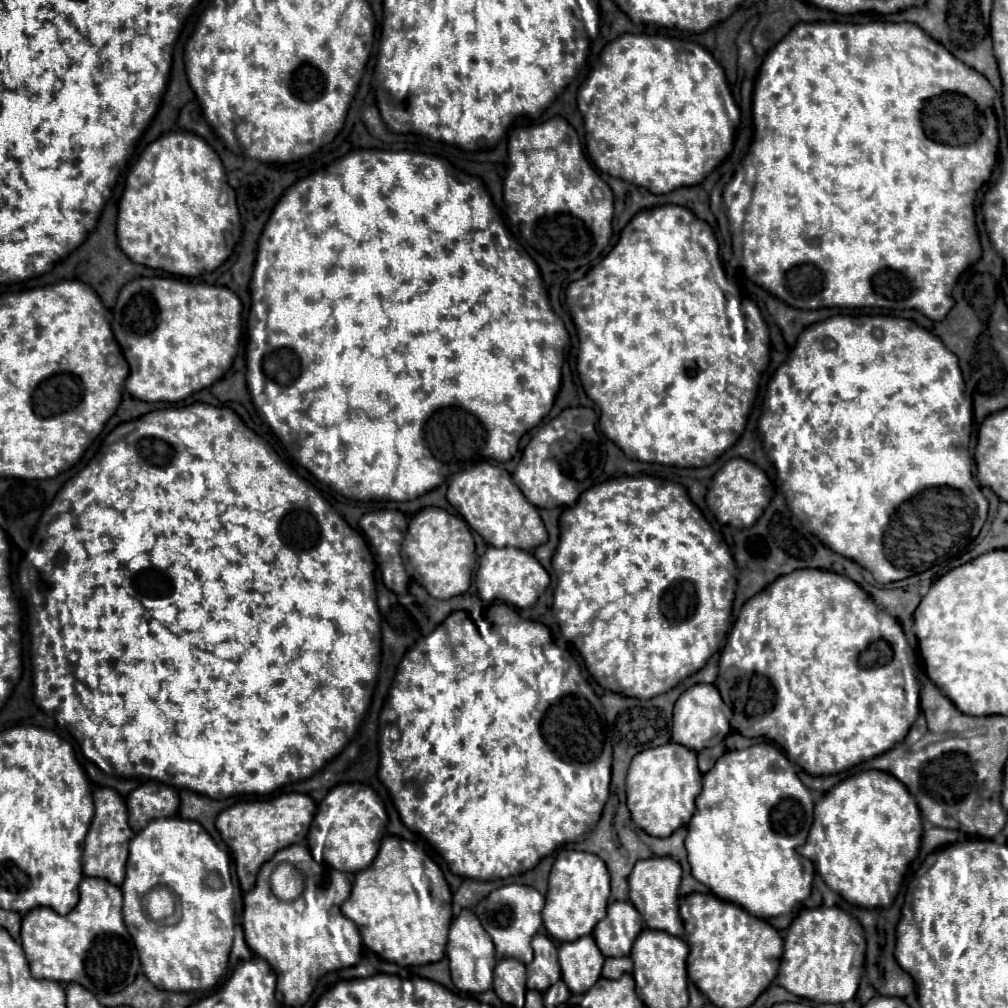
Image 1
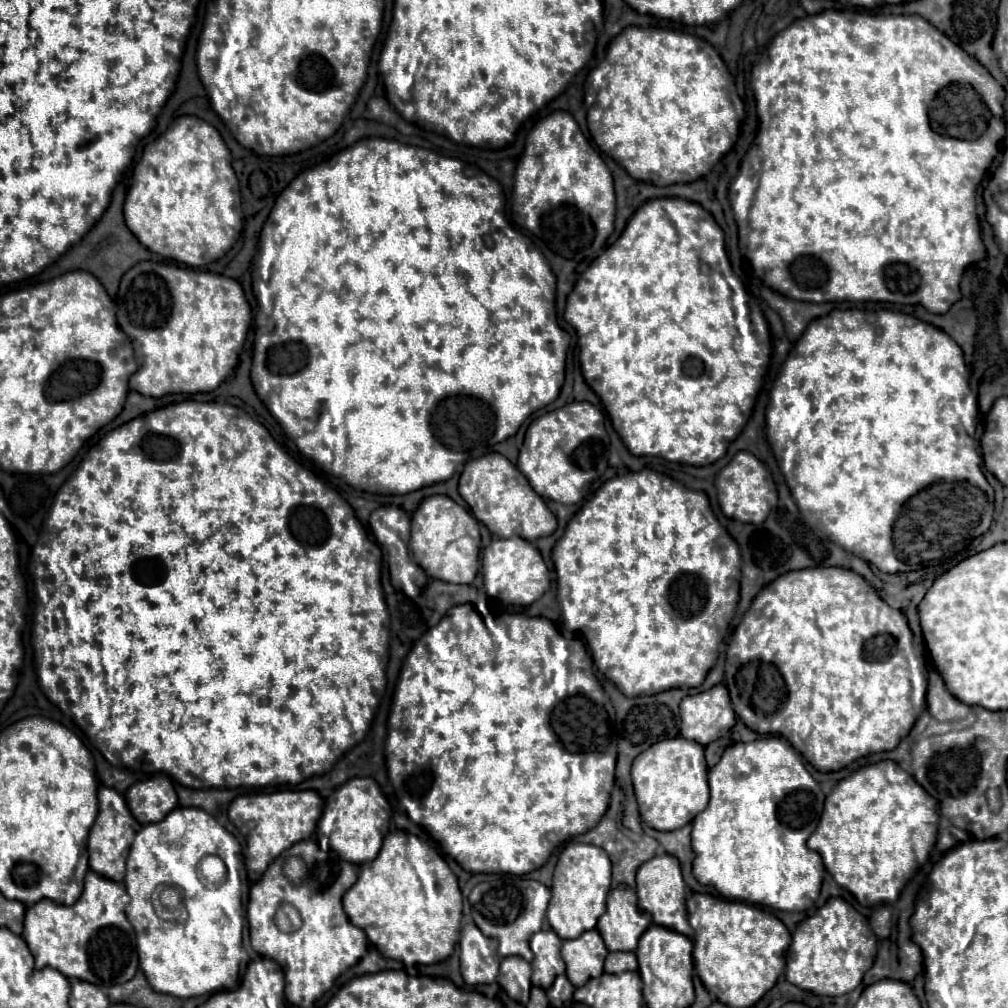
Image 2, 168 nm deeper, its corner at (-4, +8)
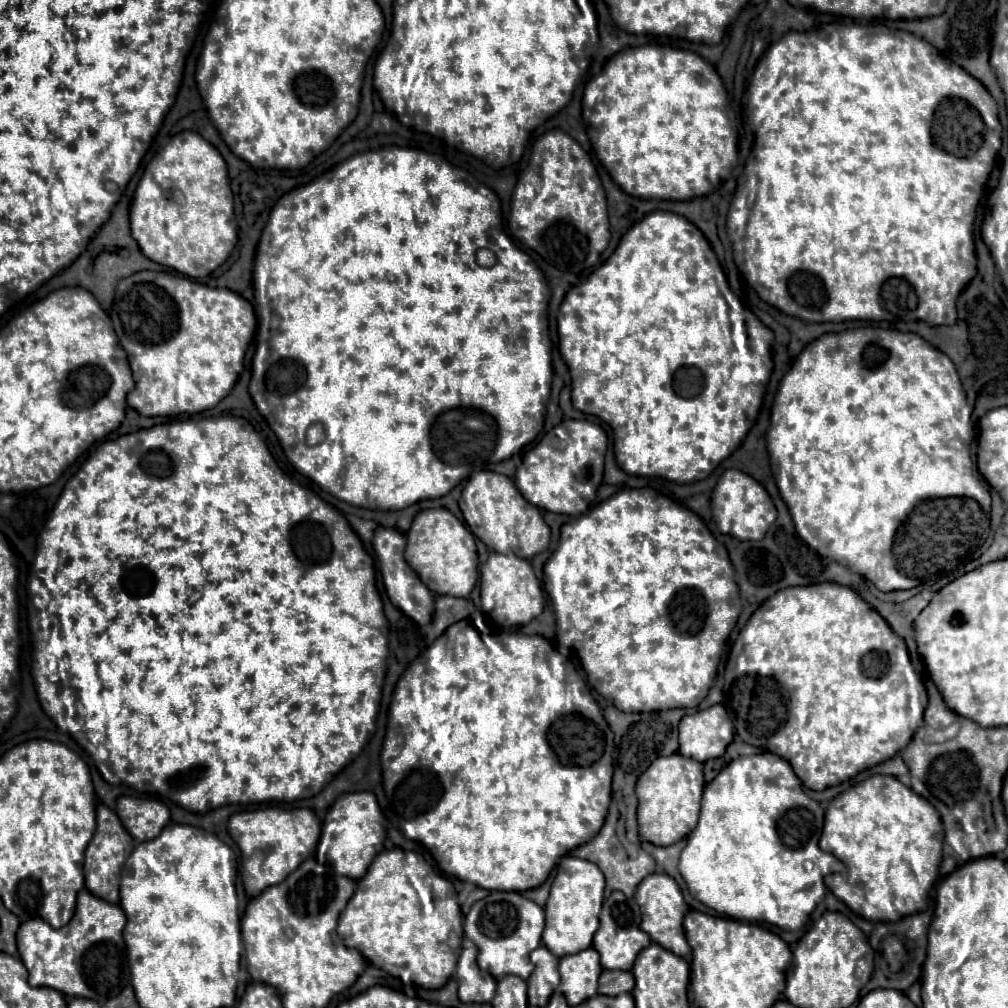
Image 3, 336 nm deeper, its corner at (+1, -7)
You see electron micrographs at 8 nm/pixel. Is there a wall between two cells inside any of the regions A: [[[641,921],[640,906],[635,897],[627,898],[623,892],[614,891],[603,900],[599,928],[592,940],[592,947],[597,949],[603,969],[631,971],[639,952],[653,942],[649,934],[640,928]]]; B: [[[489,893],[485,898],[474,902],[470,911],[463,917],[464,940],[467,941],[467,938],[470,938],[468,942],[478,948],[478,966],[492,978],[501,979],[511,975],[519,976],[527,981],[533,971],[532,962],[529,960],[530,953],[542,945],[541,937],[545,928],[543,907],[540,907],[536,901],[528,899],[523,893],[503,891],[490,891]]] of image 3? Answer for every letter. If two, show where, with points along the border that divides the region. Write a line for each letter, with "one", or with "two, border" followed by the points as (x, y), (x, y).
A: one
B: one

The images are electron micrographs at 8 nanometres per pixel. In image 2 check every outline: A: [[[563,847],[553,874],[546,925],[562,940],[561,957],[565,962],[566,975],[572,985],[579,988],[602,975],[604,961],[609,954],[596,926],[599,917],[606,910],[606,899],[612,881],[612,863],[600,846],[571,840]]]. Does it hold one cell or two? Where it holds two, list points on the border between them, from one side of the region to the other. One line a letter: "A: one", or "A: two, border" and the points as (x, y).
A: two, border (595, 929), (590, 928), (575, 938), (562, 940)

